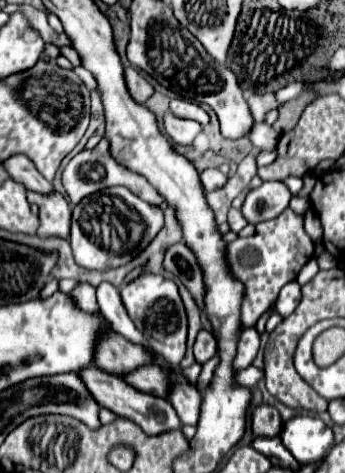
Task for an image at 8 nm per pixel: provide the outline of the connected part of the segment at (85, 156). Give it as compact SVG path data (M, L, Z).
M103 138L95 148L91 148L91 150L81 150L77 156L73 156L71 158L71 162L65 166L65 170L63 170L63 186L65 186L65 190L67 190L67 194L69 194L69 200L71 200L71 204L75 206L75 204L79 204L79 200L83 200L85 196L89 196L89 194L93 194L93 192L97 192L97 190L101 190L101 188L107 188L107 186L125 186L125 188L129 188L135 196L139 196L141 200L145 200L145 202L149 202L149 204L161 204L163 200L161 200L161 196L155 192L155 188L143 178L143 176L139 176L139 174L135 174L135 172L129 172L125 166L121 166L121 164L117 164L113 158L111 158L111 154L109 154L109 144L107 144L107 140Z

